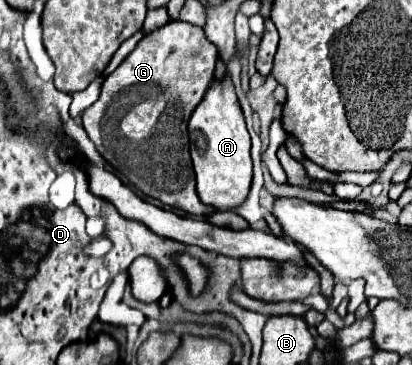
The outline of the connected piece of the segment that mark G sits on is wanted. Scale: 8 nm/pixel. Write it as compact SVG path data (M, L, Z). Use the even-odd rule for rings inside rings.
M170 21L138 41L122 65L104 79L98 101L82 115L96 151L138 191L202 217L216 209L198 201L186 125L214 77L216 55L218 49L198 25Z

